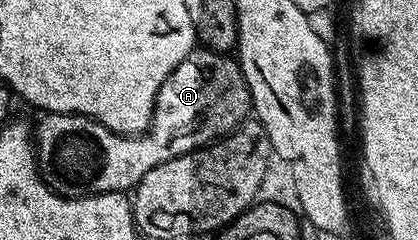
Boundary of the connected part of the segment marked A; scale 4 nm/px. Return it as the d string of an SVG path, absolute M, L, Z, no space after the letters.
M200 48L192 51L161 83L155 96L155 110L151 112L150 130L142 135L128 135L109 131L93 117L82 117L79 113L47 113L33 129L33 140L37 150L39 176L43 184L63 197L89 197L96 193L122 193L134 190L139 181L153 167L174 157L204 148L216 139L234 133L252 116L249 87L243 78L238 60L227 53Z

